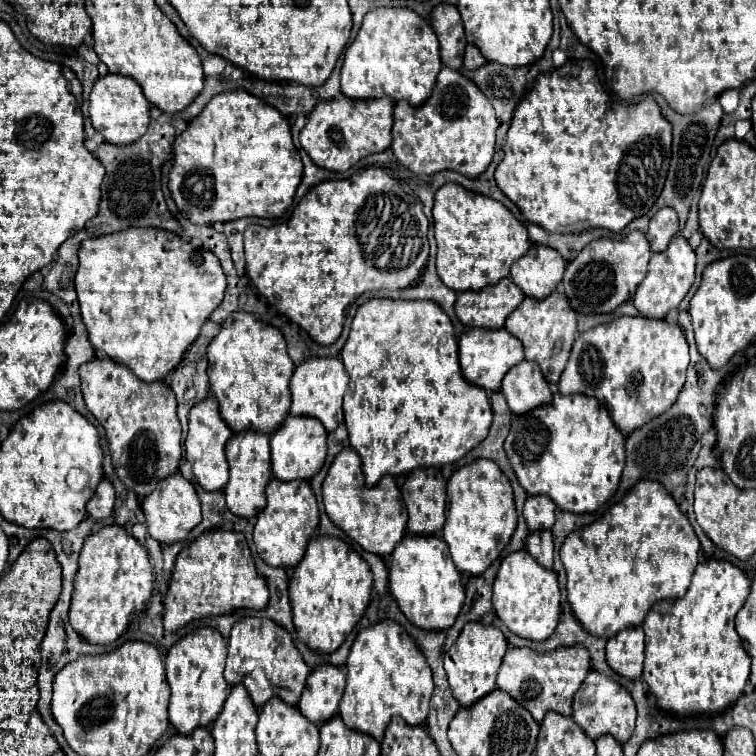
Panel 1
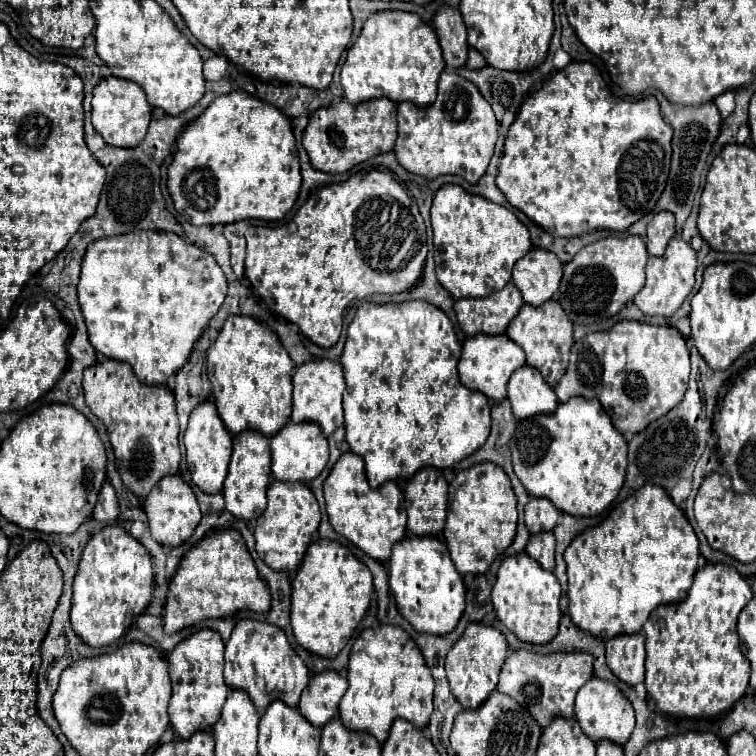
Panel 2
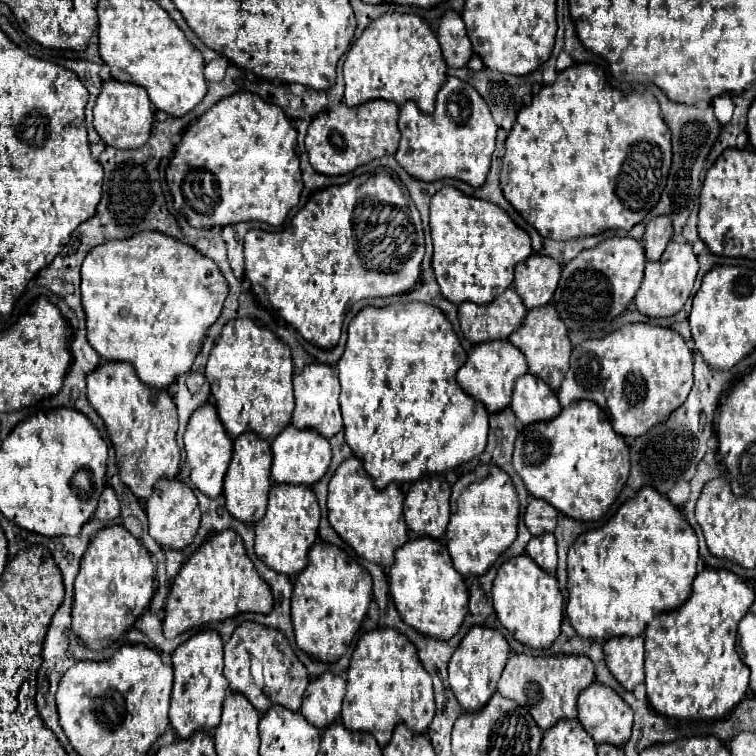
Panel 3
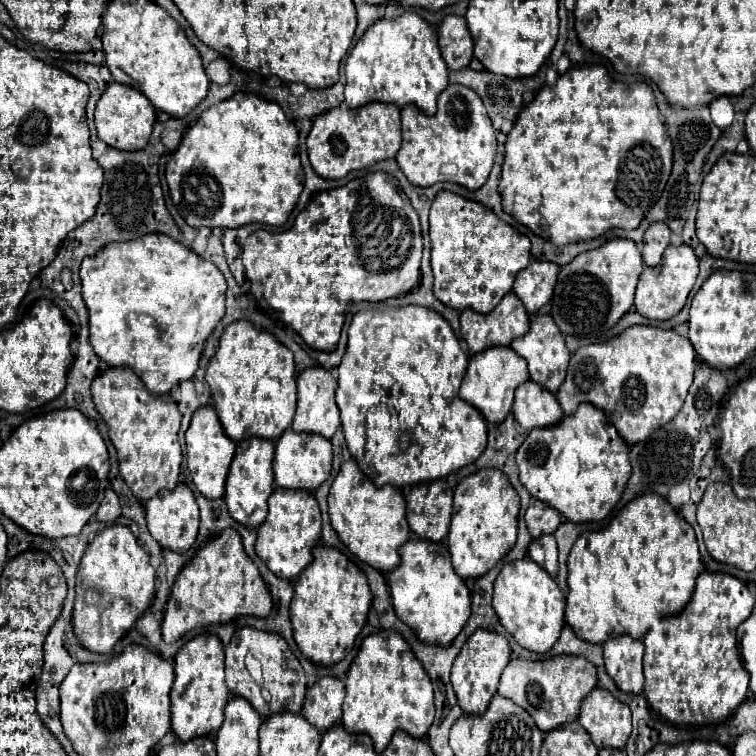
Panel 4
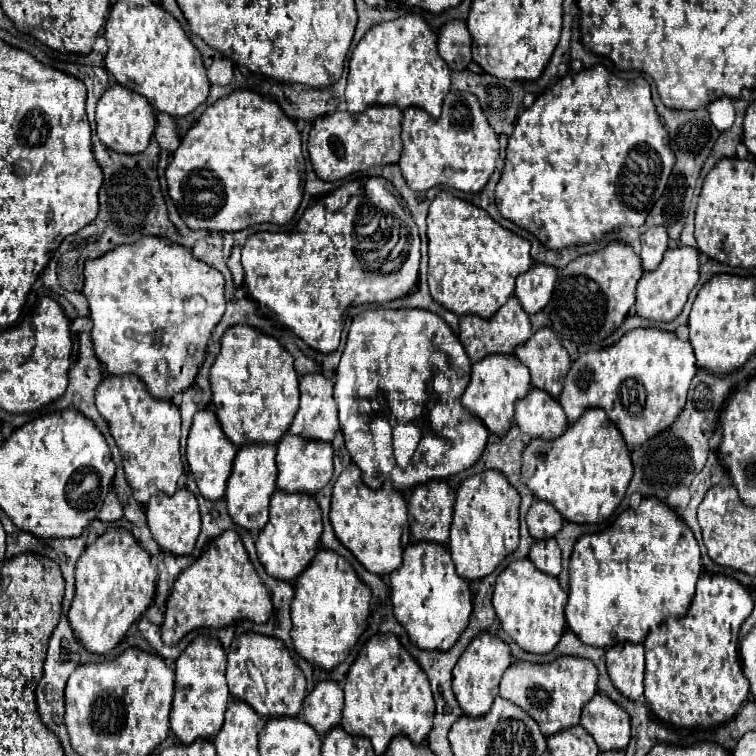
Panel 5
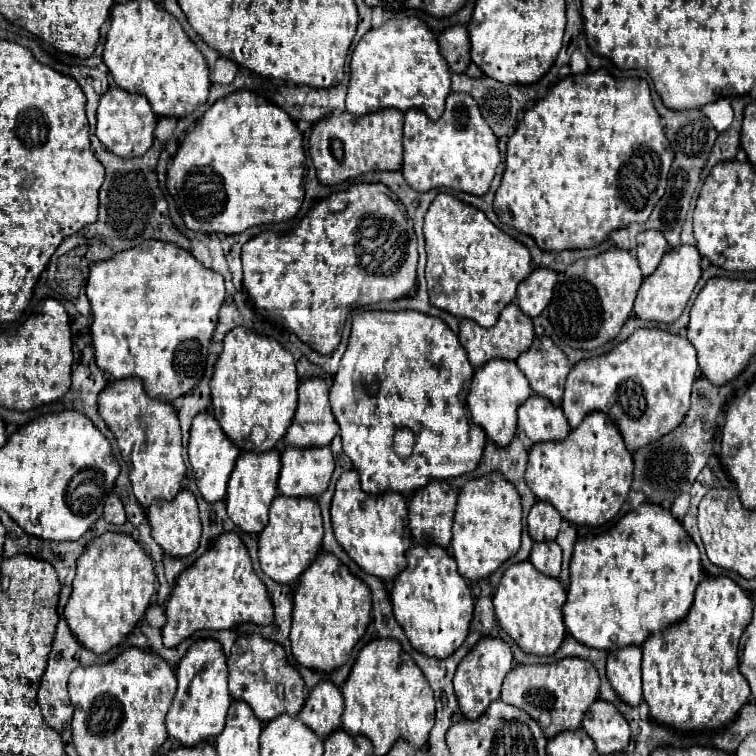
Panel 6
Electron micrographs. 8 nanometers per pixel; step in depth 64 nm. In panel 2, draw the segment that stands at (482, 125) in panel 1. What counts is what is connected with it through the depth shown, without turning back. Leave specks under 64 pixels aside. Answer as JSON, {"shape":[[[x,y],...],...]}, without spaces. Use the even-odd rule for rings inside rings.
{"shape":[[[442,70],[438,80],[438,98],[434,100],[434,104],[422,110],[412,102],[398,104],[398,138],[394,144],[394,152],[398,162],[412,174],[426,178],[436,178],[442,174],[458,174],[470,184],[476,184],[490,164],[496,138],[498,138],[498,120],[494,118],[490,104],[484,100],[484,96],[478,92],[474,84],[470,84],[456,72]]]}

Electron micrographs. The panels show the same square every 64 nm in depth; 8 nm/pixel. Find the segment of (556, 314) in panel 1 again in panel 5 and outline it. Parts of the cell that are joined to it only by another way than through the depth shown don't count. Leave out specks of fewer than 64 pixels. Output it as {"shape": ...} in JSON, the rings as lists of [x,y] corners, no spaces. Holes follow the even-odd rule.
{"shape":[[[548,326],[536,330],[530,340],[516,346],[514,354],[522,364],[528,366],[532,386],[542,388],[550,396],[558,398],[570,368],[570,356],[556,332]]]}

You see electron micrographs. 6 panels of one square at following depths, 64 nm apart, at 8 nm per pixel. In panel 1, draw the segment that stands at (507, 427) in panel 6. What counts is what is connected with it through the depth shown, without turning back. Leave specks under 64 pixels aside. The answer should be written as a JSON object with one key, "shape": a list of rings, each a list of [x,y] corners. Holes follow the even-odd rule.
{"shape":[[[466,328],[458,340],[458,358],[466,380],[486,390],[498,390],[504,372],[518,364],[524,358],[524,352],[522,342],[518,342],[518,338],[510,332],[506,332],[506,328]]]}

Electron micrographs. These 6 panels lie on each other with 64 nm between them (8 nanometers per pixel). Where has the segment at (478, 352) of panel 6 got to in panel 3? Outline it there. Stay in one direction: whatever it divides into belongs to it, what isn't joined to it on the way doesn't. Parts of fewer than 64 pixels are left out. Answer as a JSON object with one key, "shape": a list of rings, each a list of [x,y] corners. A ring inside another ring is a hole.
{"shape":[[[508,288],[494,298],[490,304],[472,304],[462,302],[458,306],[458,320],[462,334],[470,342],[486,340],[504,340],[514,332],[526,316],[526,306],[514,288]]]}

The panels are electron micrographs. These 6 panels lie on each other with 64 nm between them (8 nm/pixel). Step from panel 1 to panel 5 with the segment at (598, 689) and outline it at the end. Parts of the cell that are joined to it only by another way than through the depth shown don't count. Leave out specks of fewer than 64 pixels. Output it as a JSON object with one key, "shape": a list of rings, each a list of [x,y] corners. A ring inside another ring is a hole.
{"shape":[[[596,692],[584,706],[580,724],[596,740],[600,752],[624,750],[630,740],[630,716],[606,694]]]}

